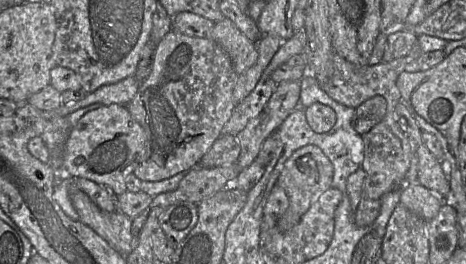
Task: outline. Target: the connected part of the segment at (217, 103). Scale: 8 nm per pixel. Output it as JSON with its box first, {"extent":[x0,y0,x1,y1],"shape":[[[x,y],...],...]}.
{"extent":[126,29,237,181],"shape":[[[171,29],[156,44],[151,71],[126,105],[146,133],[144,158],[133,174],[141,181],[161,181],[198,166],[231,116],[237,77],[229,55],[213,39]]]}

